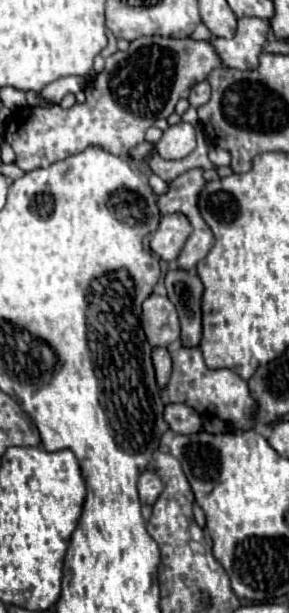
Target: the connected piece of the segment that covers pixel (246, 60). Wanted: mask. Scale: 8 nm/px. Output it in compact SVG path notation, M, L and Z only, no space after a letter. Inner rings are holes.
M240 18L238 30L232 38L214 38L210 44L226 68L254 70L258 68L258 54L266 44L270 22L264 18Z

